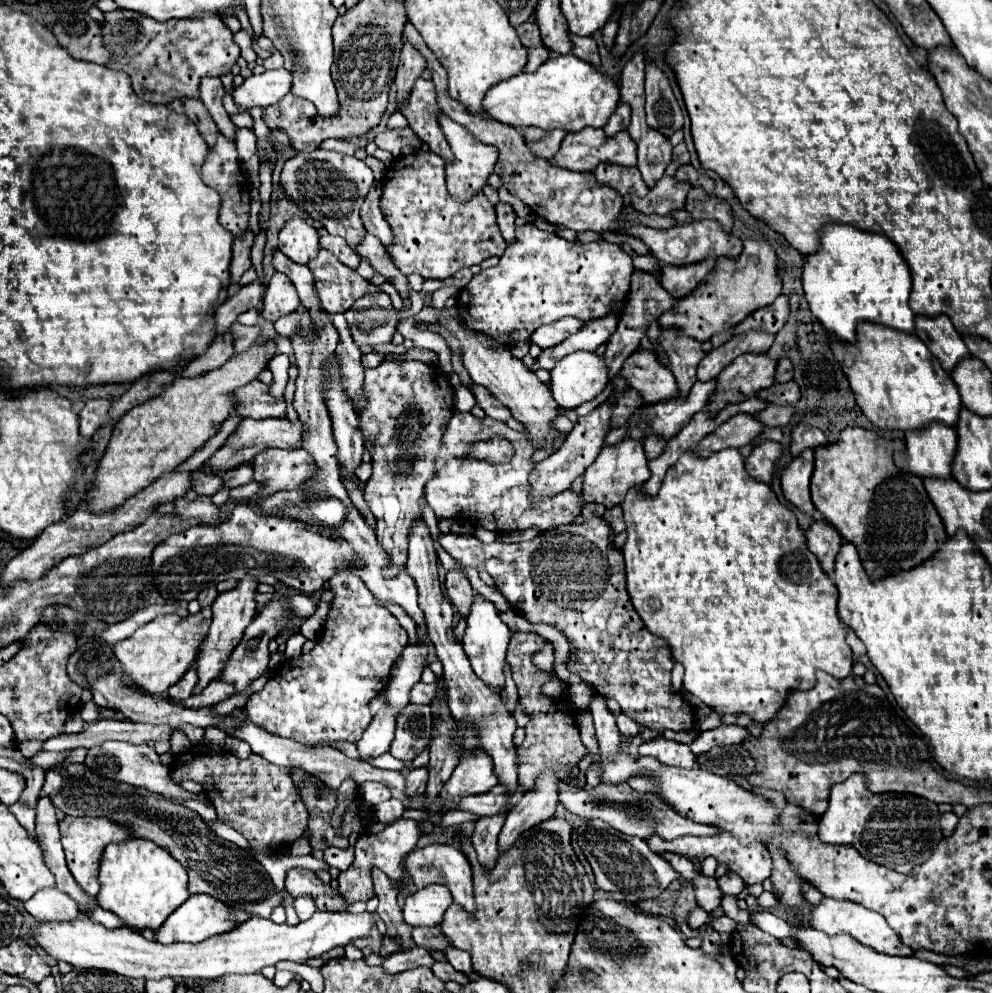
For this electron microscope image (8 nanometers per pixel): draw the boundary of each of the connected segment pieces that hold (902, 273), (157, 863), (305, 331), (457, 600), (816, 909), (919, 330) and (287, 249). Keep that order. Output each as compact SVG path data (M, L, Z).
M828 225L820 235L820 249L804 257L802 285L814 317L838 339L856 343L856 327L862 321L914 333L914 313L908 305L910 271L898 247L884 235L864 233L850 225Z
M144 839L108 845L102 853L98 881L98 905L118 915L124 927L134 927L136 931L160 929L170 913L190 897L186 891L186 869L174 857L170 857L168 851Z
M298 307L296 311L280 317L274 327L282 337L294 337L294 335L304 335L304 337L312 337L312 329L310 329L310 315L306 307Z
M458 569L458 571L450 571L446 575L446 593L452 601L452 605L456 607L456 611L466 617L470 613L470 605L472 605L472 585L468 581L468 577Z
M822 897L822 901L818 905L812 905L812 909L808 911L808 915L800 917L800 923L804 927L812 927L812 929L820 929L828 935L836 935L836 933L848 933L852 935L858 943L878 951L878 953L886 953L886 955L912 955L914 951L906 945L900 943L898 935L890 929L890 925L886 923L886 919L876 913L876 911L870 911L858 903L852 903L852 901L838 901L838 899L832 899L832 897Z
M916 315L916 335L928 345L934 357L942 363L944 371L954 371L954 367L970 357L968 347L964 345L958 331L952 327L948 315Z
M292 217L280 231L278 249L296 263L308 263L320 251L320 235L302 217Z

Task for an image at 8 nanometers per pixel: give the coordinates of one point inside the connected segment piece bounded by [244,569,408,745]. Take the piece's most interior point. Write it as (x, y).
(324, 696)

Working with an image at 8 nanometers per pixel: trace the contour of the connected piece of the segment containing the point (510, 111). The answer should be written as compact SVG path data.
M552 55L544 65L540 65L534 73L520 73L508 81L496 83L490 93L486 93L484 109L490 113L492 119L512 125L512 127L542 127L542 129L566 129L566 131L580 131L584 127L604 127L612 111L616 111L620 101L620 87L612 81L606 73L602 73L592 63L584 63L576 55Z

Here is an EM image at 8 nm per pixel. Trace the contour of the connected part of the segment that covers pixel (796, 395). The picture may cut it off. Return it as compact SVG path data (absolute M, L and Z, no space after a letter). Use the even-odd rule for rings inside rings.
M788 381L788 383L774 383L772 387L764 389L758 393L760 397L768 399L770 403L778 403L778 405L790 405L796 403L800 399L800 387L796 385L796 381Z

